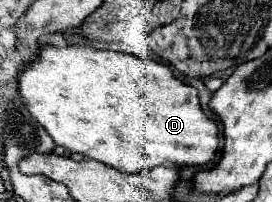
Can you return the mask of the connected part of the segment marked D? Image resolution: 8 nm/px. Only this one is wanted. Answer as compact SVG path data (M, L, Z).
M47 45L21 73L19 95L29 113L53 137L55 145L71 153L83 153L123 173L141 173L157 165L207 165L215 159L219 149L217 123L203 113L197 89L177 79L171 67L159 61L91 47L69 45L61 49Z

